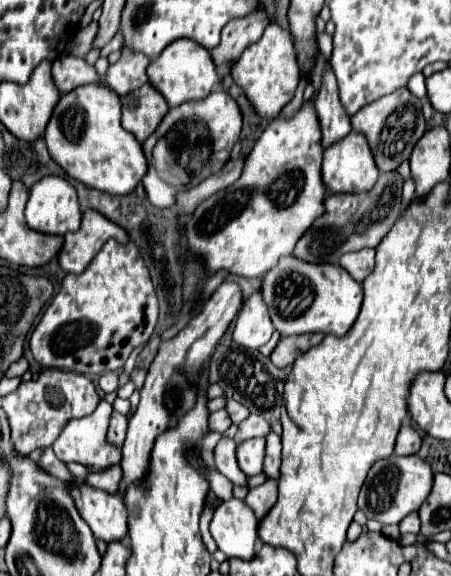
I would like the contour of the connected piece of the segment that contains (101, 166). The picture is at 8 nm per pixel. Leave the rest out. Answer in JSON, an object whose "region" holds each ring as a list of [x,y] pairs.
{"region":[[[80,86],[62,94],[62,100],[52,110],[44,132],[52,160],[62,166],[68,176],[108,194],[132,192],[146,172],[142,146],[120,124],[120,106],[120,96],[116,96],[108,86]]]}

